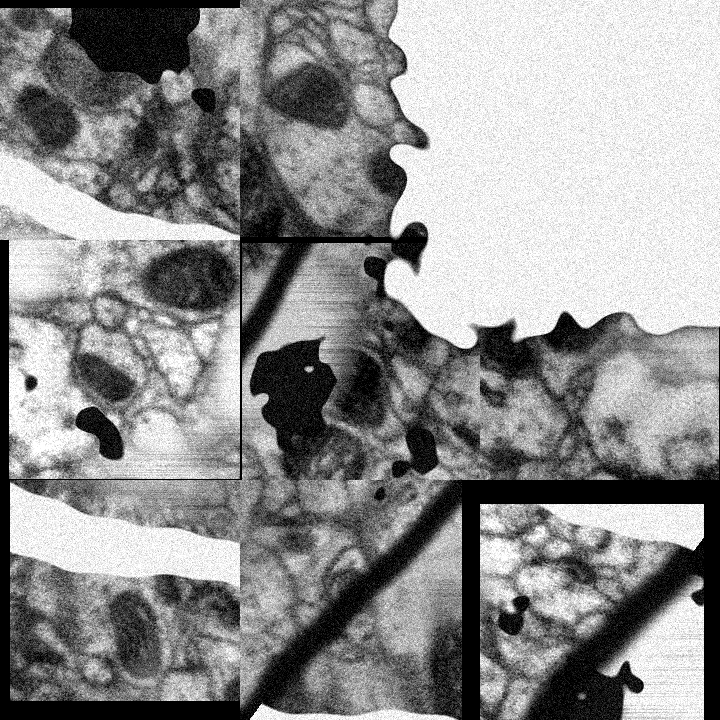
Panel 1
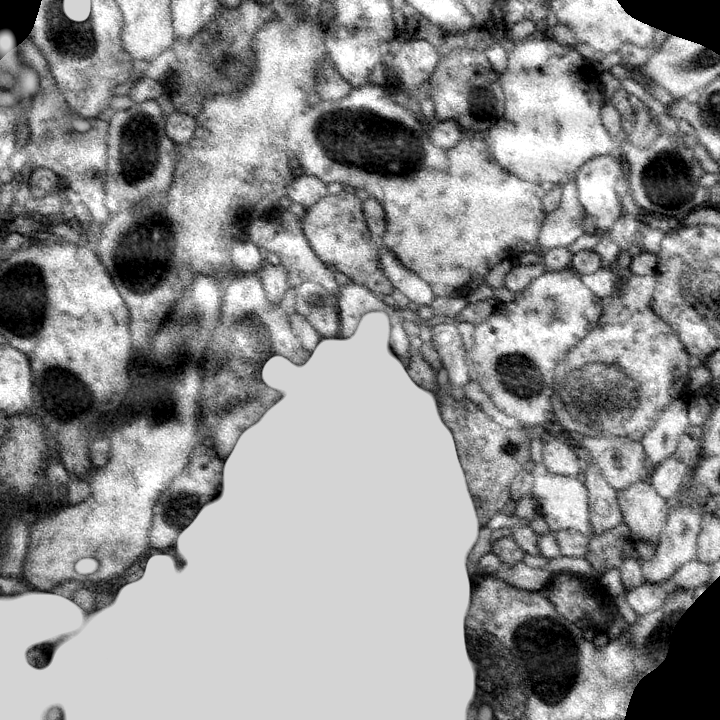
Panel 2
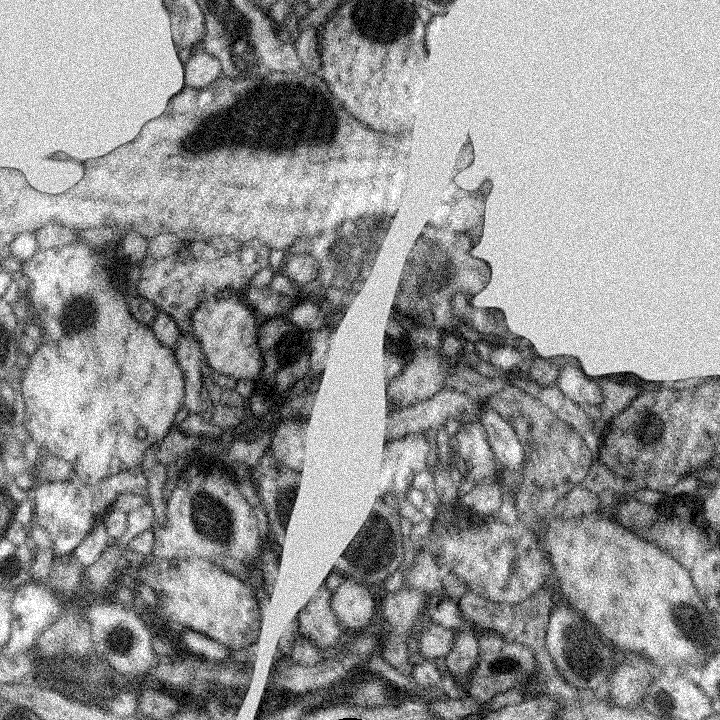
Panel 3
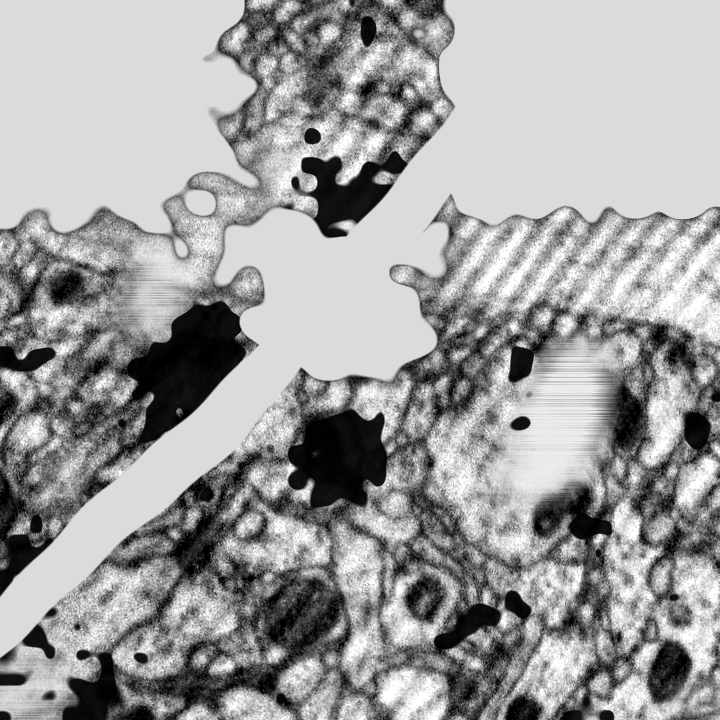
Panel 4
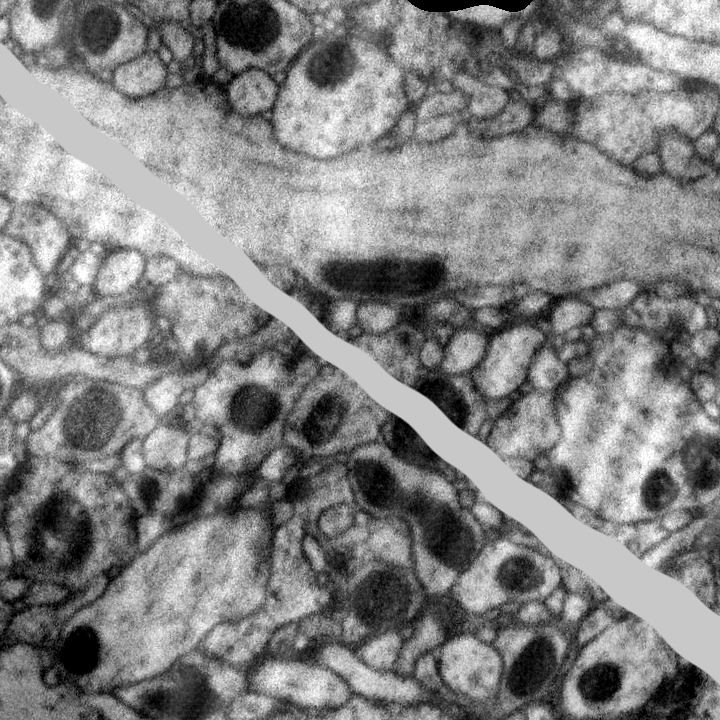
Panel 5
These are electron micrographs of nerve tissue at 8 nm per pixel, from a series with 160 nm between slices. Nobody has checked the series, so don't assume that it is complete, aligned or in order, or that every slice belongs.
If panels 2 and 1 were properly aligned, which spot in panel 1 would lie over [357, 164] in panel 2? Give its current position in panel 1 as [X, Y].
[176, 258]

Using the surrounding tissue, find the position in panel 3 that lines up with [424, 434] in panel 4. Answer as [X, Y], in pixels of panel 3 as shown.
[170, 354]

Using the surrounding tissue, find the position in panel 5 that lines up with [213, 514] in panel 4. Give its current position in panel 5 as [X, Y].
[304, 494]

